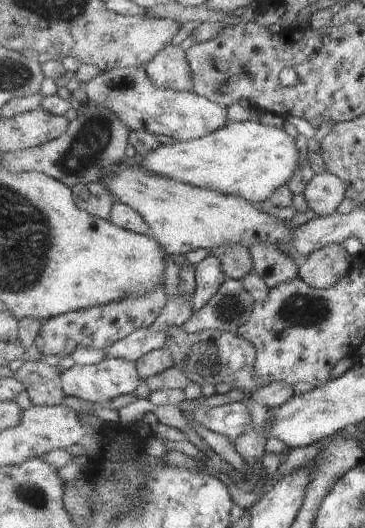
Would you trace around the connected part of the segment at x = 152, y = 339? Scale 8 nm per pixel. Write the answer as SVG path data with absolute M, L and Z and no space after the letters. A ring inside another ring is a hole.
M144 328L121 339L117 344L111 345L107 349L108 355L106 357L122 358L136 363L147 353L166 347L168 347L167 332L159 332L152 328Z

